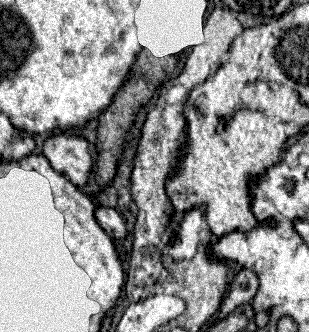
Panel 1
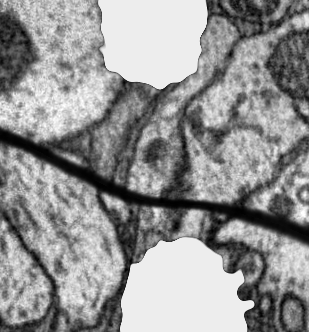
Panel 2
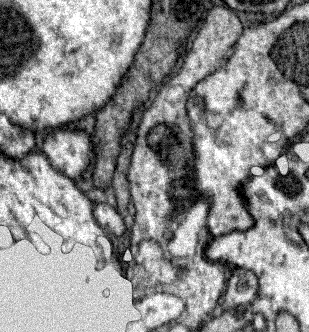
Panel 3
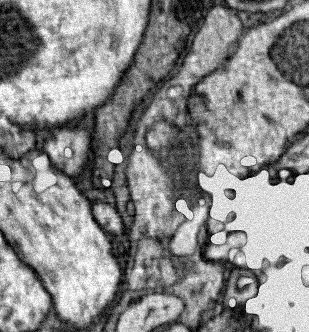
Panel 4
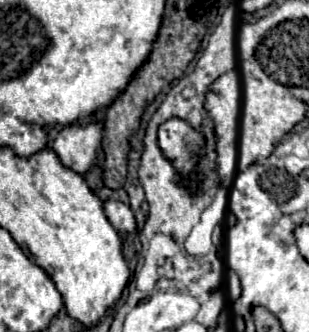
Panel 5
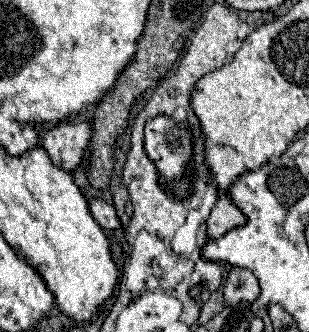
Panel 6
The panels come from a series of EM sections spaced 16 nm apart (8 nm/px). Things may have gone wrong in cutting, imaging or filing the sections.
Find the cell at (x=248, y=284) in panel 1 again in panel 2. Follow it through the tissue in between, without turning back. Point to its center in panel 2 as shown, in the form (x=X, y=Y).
(x=248, y=271)

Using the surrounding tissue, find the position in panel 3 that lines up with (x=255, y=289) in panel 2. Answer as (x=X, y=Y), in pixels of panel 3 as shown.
(x=250, y=306)

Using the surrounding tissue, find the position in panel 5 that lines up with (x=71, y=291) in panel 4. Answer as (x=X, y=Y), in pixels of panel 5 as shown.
(x=80, y=291)

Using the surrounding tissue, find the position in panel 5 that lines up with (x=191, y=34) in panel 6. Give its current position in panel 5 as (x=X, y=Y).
(x=207, y=34)

